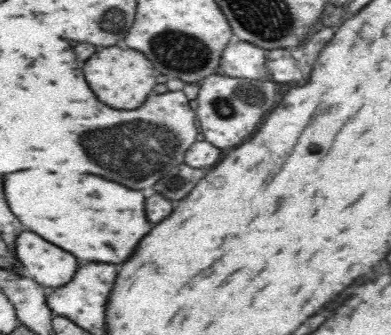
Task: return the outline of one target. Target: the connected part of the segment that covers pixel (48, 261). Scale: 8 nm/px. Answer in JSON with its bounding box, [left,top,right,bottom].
[16,231,80,291]

